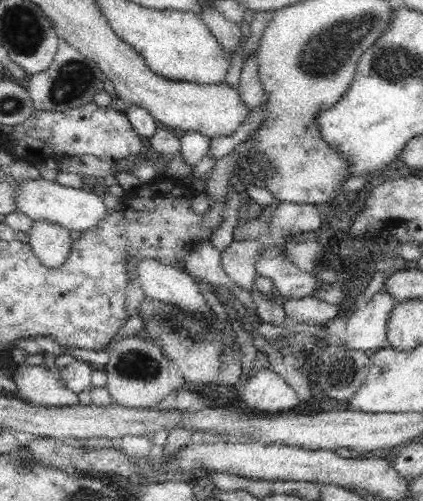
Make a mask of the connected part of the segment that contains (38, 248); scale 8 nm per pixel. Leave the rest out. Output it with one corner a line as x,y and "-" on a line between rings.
33,222
29,232
29,243
32,253
40,265
50,271
60,269
69,258
73,240
70,231
49,222

